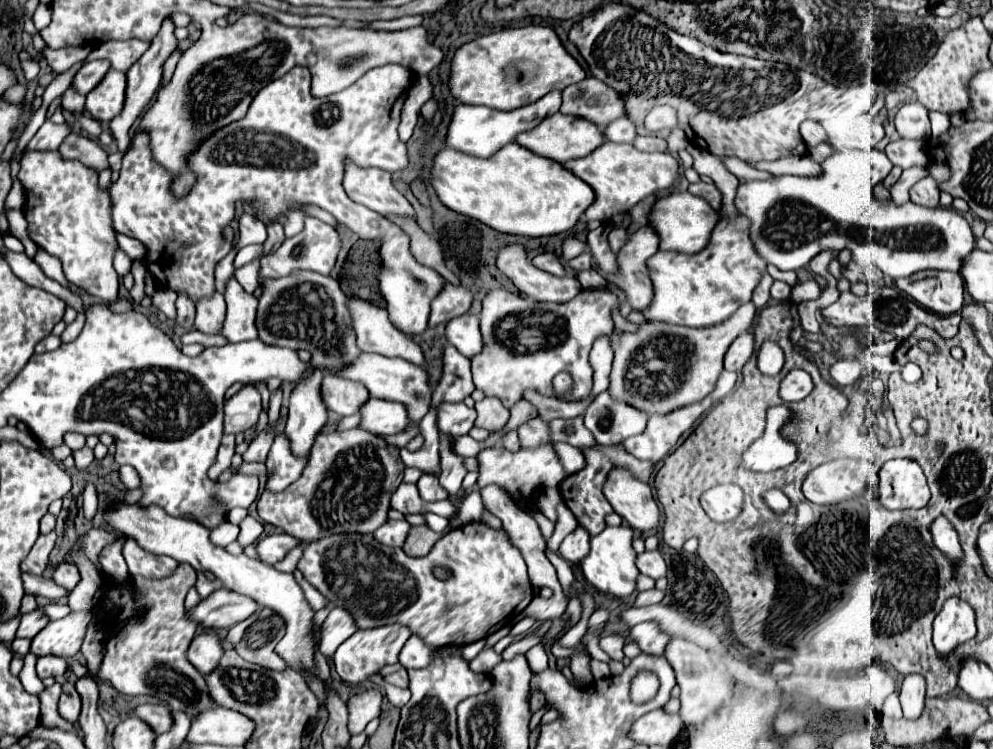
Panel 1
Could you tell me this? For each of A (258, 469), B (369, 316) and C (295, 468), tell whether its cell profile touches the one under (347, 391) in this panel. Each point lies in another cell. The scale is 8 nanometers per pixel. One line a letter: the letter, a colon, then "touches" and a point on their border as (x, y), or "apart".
A: apart
B: apart
C: apart

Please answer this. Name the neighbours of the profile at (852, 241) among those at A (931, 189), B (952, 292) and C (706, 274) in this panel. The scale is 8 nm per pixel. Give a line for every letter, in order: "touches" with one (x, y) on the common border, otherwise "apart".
A: touches (923, 206)
B: touches (927, 269)
C: touches (751, 237)

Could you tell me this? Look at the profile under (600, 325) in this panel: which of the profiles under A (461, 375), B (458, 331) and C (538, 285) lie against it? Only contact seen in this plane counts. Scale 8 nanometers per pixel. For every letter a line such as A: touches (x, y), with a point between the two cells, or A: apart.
A: touches (471, 373)
B: touches (481, 337)
C: touches (547, 301)

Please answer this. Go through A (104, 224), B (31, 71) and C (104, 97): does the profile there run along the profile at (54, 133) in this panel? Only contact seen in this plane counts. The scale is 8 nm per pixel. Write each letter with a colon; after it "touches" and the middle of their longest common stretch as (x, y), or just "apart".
A: touches (41, 150)
B: apart
C: apart

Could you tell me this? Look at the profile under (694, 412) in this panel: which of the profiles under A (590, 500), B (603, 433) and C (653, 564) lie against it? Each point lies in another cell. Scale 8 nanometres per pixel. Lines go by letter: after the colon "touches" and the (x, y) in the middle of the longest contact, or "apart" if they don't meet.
A: touches (636, 456)
B: touches (639, 433)
C: apart

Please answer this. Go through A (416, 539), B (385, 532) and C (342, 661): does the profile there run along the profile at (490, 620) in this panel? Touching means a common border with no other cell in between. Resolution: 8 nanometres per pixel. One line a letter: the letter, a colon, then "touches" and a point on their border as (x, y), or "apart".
A: touches (421, 556)
B: touches (385, 544)
C: touches (387, 624)

